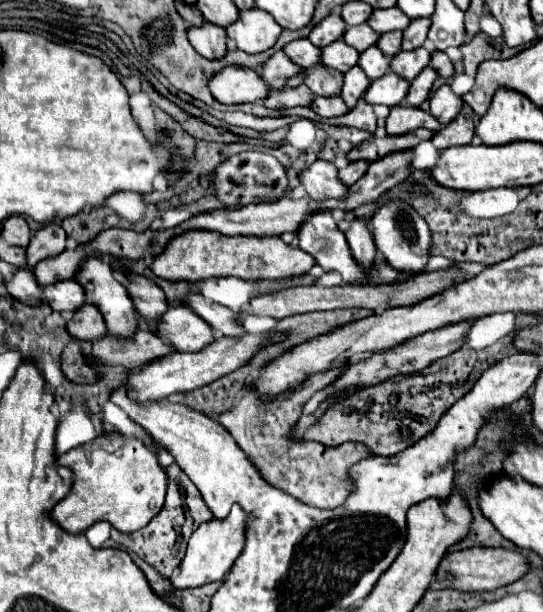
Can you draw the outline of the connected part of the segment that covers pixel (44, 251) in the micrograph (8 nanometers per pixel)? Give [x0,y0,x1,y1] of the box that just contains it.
[26,224,66,268]

